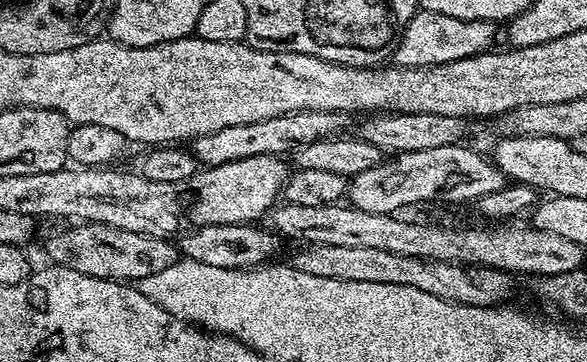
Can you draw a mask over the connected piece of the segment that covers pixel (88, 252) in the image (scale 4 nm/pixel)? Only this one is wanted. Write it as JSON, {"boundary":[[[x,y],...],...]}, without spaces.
{"boundary":[[[93,221],[72,223],[67,227],[69,229],[60,229],[57,233],[50,234],[44,249],[52,256],[51,264],[82,271],[82,275],[107,281],[135,283],[146,275],[154,275],[157,271],[166,271],[166,267],[174,267],[174,263],[182,257],[177,242],[167,241],[167,236],[164,235],[155,237],[138,231],[99,225]]]}

